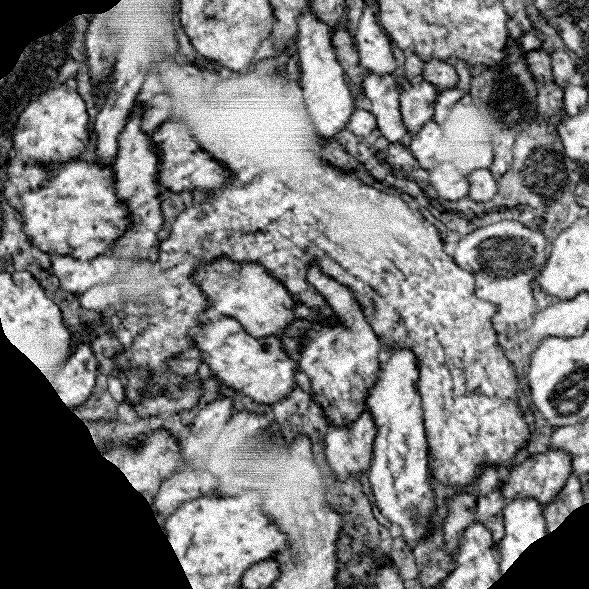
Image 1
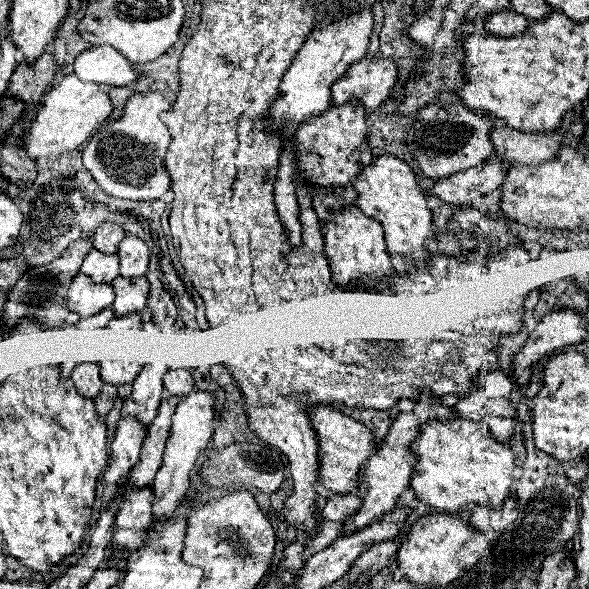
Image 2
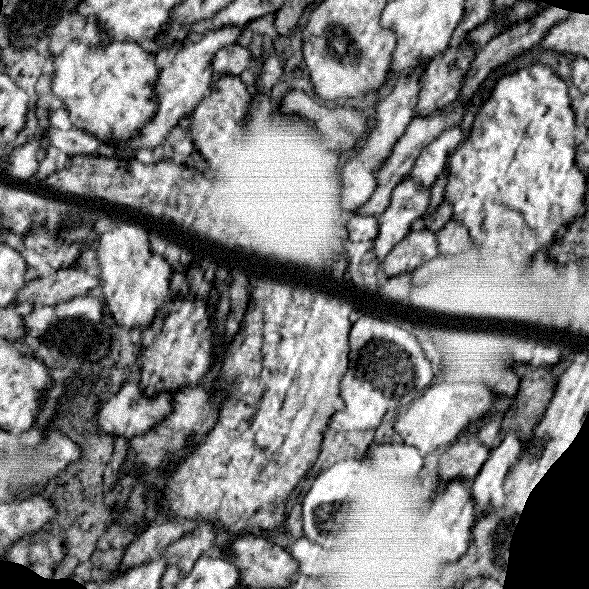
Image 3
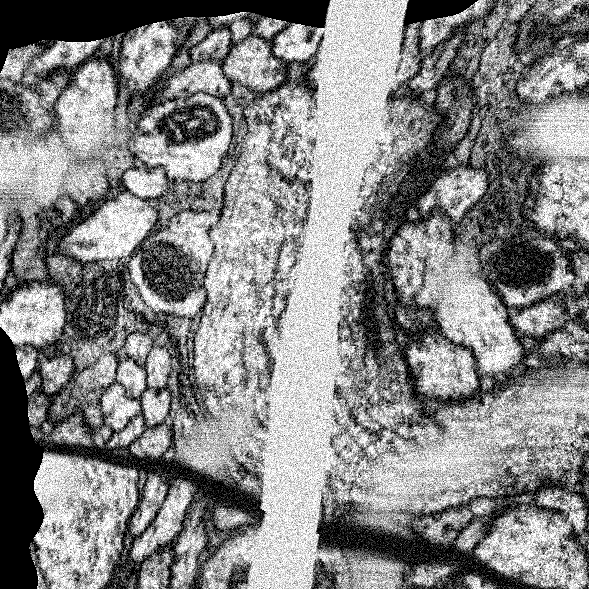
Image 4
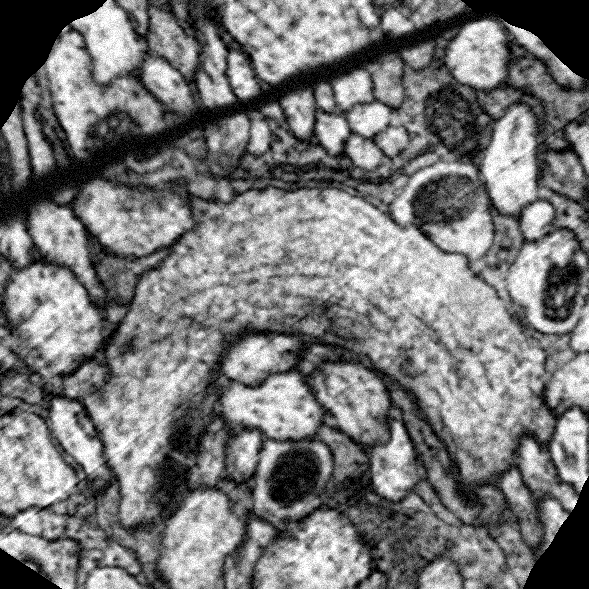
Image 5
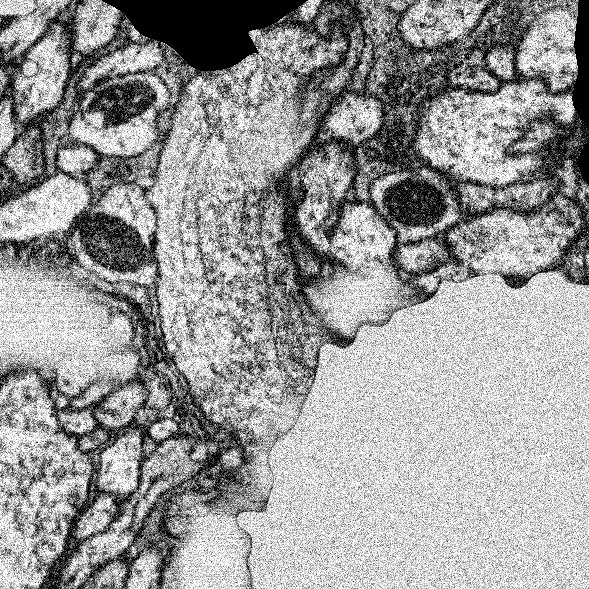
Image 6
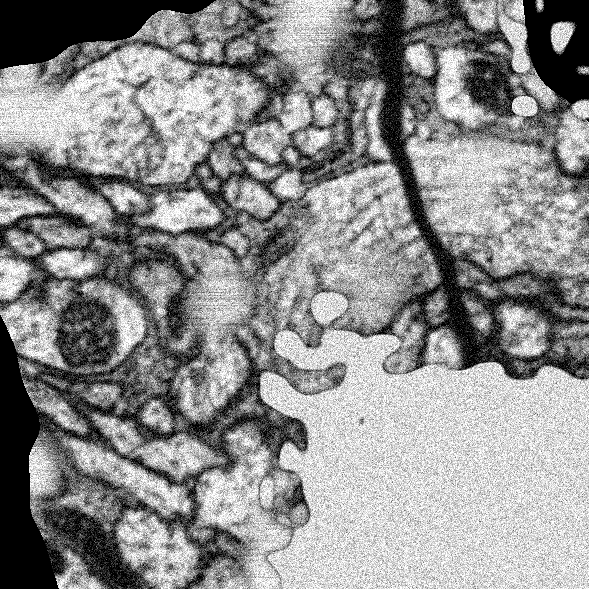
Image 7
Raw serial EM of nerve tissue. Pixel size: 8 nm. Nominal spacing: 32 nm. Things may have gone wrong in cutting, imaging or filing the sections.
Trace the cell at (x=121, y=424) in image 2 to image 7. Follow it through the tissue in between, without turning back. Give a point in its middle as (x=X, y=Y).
(x=127, y=202)

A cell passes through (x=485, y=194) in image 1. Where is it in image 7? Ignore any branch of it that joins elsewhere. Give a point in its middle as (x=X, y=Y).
(x=324, y=109)

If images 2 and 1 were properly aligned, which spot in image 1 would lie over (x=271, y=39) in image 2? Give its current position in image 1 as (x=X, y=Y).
(x=455, y=435)

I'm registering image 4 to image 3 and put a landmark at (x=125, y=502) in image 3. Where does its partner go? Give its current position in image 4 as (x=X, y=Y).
(x=456, y=109)

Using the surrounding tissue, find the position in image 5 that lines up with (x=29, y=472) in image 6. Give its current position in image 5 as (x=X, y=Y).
(x=316, y=44)

